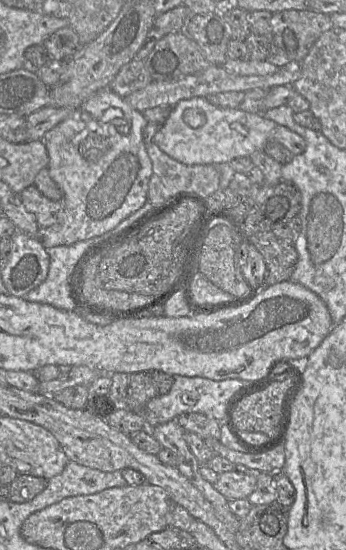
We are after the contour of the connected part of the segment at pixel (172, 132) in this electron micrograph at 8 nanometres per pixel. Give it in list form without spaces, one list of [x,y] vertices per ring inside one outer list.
[[[192,97],[175,104],[164,125],[154,135],[153,142],[168,156],[186,165],[221,164],[263,150],[276,126],[262,113],[220,108],[210,103],[207,97]]]

